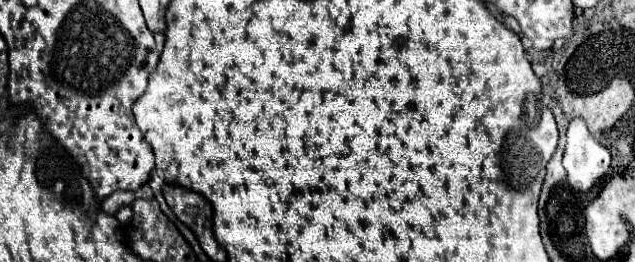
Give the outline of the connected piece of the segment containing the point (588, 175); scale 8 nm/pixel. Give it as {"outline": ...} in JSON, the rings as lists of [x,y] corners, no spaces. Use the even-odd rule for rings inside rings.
{"outline":[[[575,117],[567,129],[567,147],[563,153],[569,185],[585,193],[609,171],[609,165],[611,153],[589,135],[585,121]]]}

